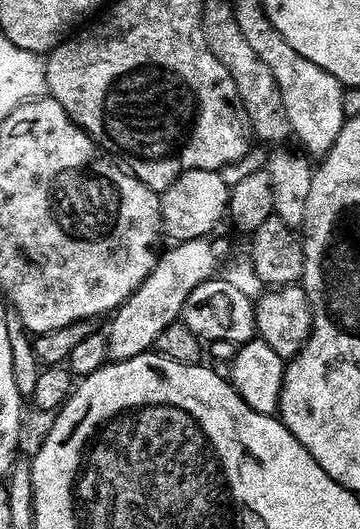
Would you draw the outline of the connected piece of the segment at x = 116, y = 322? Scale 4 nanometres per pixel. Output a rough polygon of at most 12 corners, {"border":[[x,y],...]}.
{"border":[[226,242],[160,255],[105,328],[112,361],[154,349],[185,298],[212,279]]}

